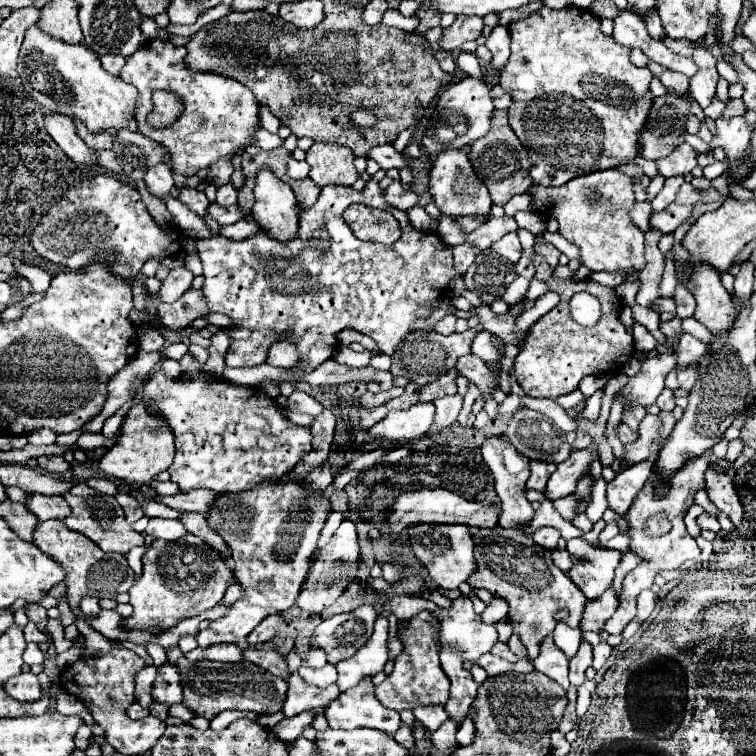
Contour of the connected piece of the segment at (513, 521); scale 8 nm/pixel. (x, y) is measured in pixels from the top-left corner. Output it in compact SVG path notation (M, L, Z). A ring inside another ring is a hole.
M487 437L485 445L481 447L483 461L491 469L495 477L495 493L501 499L501 515L499 515L499 525L509 529L521 529L521 523L529 521L533 517L533 507L525 499L525 477L529 477L529 459L525 455L519 455L517 449L513 449L511 443L505 443L501 437Z

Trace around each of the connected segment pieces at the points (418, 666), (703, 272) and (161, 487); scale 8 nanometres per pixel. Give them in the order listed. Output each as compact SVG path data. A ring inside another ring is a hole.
M421 611L415 619L407 621L401 627L399 639L403 641L405 649L395 659L393 671L381 685L377 685L375 691L381 705L393 711L415 709L419 705L445 705L445 701L449 699L449 679L445 679L445 673L441 671L437 651L437 621L433 619L433 615L429 615L429 611Z
M695 263L693 271L693 297L697 301L693 317L711 333L727 331L733 315L737 315L737 307L731 305L731 295L721 285L721 273L709 263Z
M153 481L151 487L157 489L157 495L175 495L175 493L181 491L173 481L165 481L165 483L161 483L161 481Z

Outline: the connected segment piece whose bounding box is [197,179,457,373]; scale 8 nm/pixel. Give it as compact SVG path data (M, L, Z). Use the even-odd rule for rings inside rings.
M373 179L367 181L363 191L355 191L353 187L343 185L323 187L317 203L299 213L299 233L289 243L279 243L265 231L257 231L255 235L241 241L231 241L223 235L199 239L197 251L205 277L201 291L207 299L209 311L231 317L231 325L227 327L231 337L231 345L225 357L227 367L263 365L267 361L269 347L279 341L281 335L289 335L289 343L295 343L301 357L301 365L297 365L297 369L309 373L335 355L339 347L337 333L343 329L355 329L371 337L385 355L393 355L401 339L411 333L409 325L419 317L427 317L431 313L431 301L439 299L445 293L447 283L457 277L451 249L445 247L437 235L413 229L403 211L387 207L383 189ZM355 203L387 209L393 217L397 217L403 231L401 237L393 245L365 243L353 237L353 231L345 225L341 213Z

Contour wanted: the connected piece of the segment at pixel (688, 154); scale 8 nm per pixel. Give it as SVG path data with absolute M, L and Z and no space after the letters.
M681 143L667 157L657 161L657 171L663 177L687 175L697 165L697 155L699 155L699 151L695 151L689 143Z

